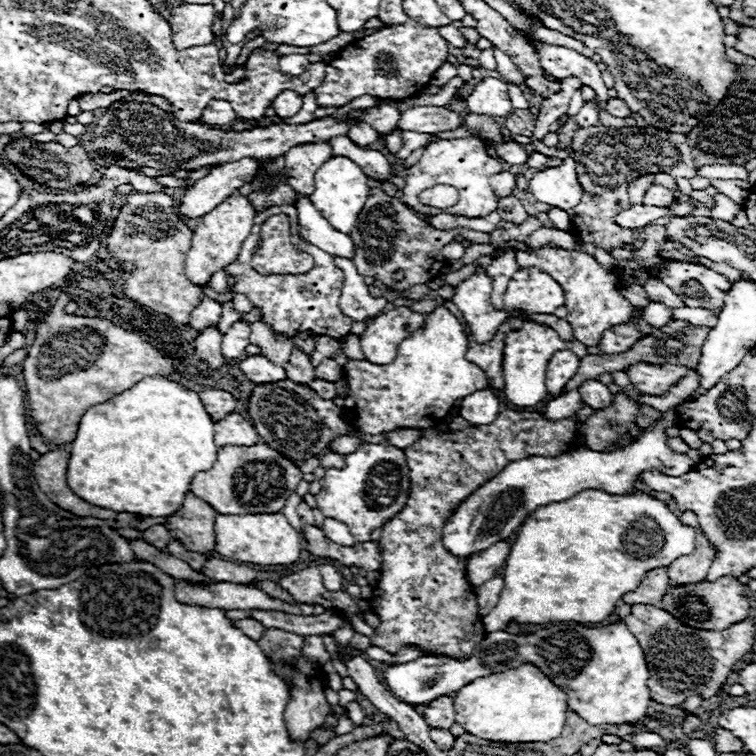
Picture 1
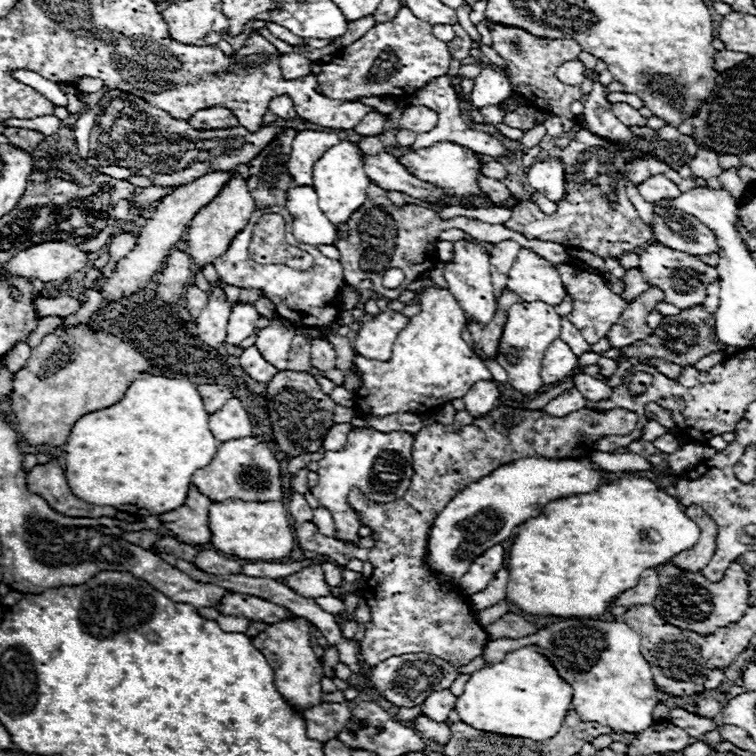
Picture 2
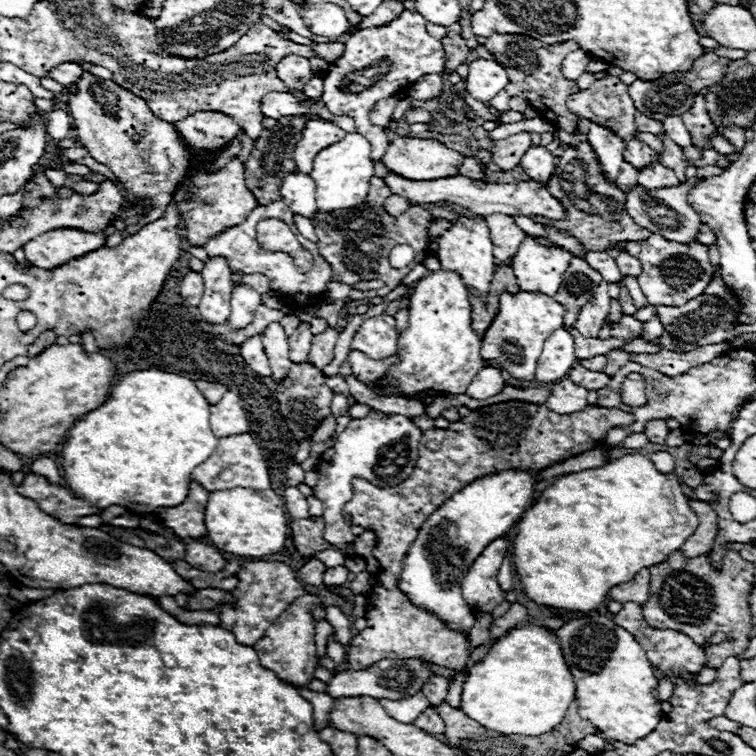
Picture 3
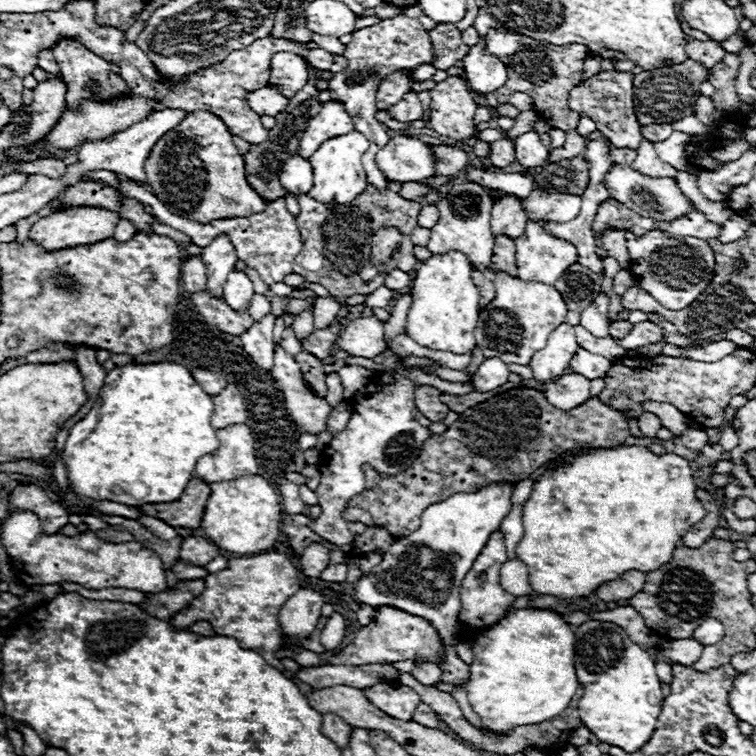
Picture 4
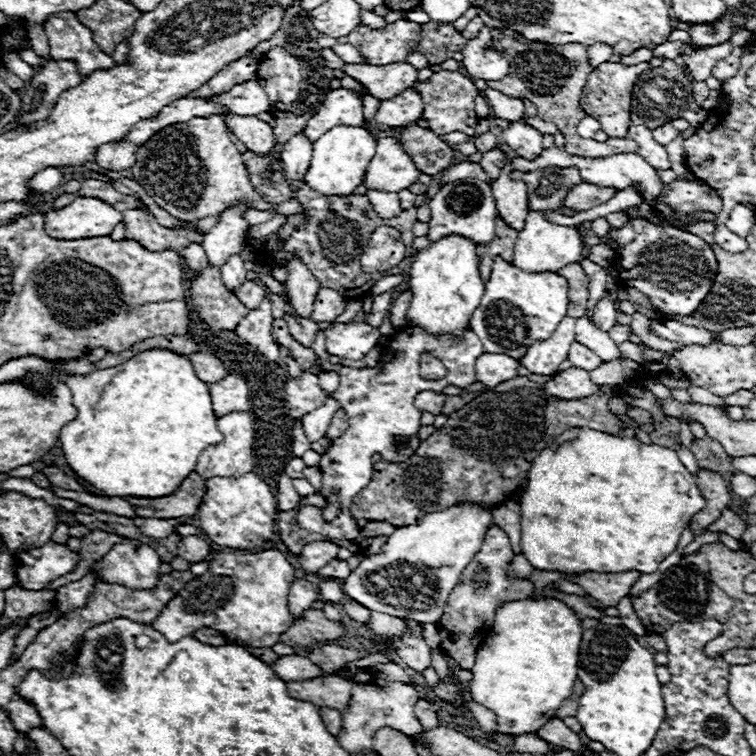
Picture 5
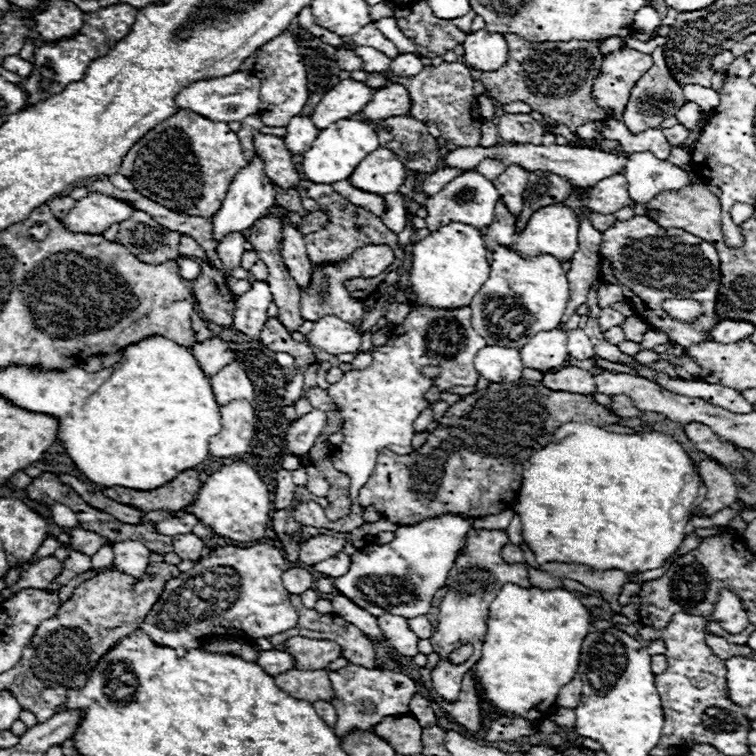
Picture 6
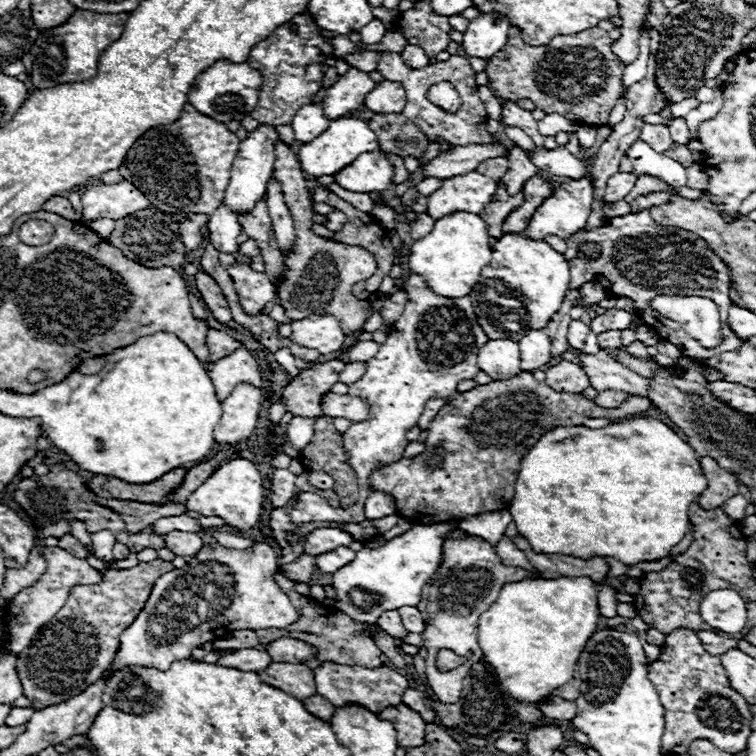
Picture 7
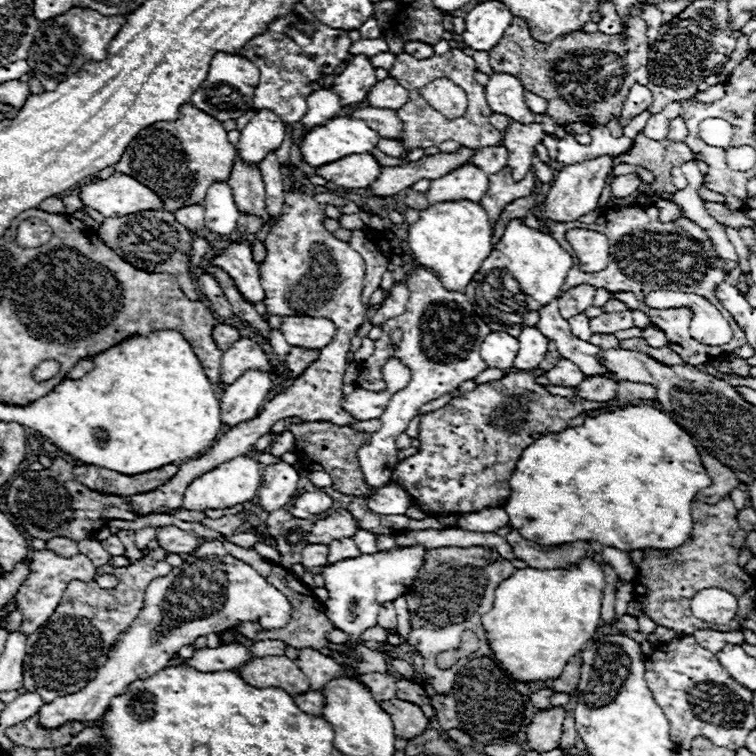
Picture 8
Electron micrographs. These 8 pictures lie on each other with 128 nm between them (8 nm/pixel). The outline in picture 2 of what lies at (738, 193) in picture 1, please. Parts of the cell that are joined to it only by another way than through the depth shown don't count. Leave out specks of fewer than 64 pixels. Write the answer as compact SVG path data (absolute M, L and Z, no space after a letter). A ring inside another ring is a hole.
M700 148L698 154L694 156L692 164L688 164L688 166L690 166L694 176L702 176L704 180L706 178L716 178L722 172L722 168L718 166L718 154L710 148Z

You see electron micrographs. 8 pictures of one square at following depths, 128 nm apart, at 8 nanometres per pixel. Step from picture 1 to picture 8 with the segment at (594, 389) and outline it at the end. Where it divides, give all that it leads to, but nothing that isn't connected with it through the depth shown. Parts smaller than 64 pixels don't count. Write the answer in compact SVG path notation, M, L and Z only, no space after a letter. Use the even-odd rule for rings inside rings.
M580 312L578 316L572 316L568 322L570 322L572 334L574 334L576 338L588 340L588 338L592 336L592 332L590 332L590 318L588 318L584 312Z

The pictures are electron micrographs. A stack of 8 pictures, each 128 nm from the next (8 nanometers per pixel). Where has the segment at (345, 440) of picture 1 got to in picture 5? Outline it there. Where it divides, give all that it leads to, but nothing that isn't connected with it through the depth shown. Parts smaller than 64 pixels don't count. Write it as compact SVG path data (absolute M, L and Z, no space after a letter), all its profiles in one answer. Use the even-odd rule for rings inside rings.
M246 280L242 286L236 288L236 296L238 296L238 300L240 300L242 304L252 304L252 306L256 306L256 304L260 304L260 300L262 300L262 296L264 296L264 288L258 286L258 284L252 282L252 280ZM304 372L298 380L286 380L286 402L288 414L292 418L302 418L326 402L326 392L318 386L316 374Z

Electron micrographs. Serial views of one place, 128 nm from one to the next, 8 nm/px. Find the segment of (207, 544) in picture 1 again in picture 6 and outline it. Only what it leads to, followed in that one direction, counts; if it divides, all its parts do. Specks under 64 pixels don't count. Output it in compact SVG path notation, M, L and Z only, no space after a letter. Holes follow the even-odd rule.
M184 470L180 472L180 476L176 476L174 480L170 480L168 484L156 488L156 490L132 490L132 488L122 488L122 486L114 486L114 488L104 488L104 496L128 504L128 506L136 506L140 510L166 510L166 512L178 512L184 510L186 506L190 506L196 498L196 492L200 490L200 480L198 480L198 472L196 470Z

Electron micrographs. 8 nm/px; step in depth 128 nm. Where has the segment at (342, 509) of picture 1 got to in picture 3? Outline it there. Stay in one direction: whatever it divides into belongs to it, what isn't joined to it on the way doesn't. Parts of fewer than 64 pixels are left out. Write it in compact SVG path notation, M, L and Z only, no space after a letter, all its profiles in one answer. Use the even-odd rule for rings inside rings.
M370 408L370 414L358 420L352 420L348 424L348 428L338 436L334 448L326 450L320 454L316 472L318 472L318 484L314 488L314 496L322 502L324 506L324 520L326 520L326 528L324 528L324 538L330 544L350 544L354 540L354 534L350 532L350 524L344 520L342 516L342 506L352 498L352 478L354 476L362 476L366 480L370 480L376 486L396 486L402 480L406 480L410 476L410 472L416 466L418 460L418 446L420 446L420 438L422 438L424 430L420 430L408 416L402 414L384 414L380 410Z

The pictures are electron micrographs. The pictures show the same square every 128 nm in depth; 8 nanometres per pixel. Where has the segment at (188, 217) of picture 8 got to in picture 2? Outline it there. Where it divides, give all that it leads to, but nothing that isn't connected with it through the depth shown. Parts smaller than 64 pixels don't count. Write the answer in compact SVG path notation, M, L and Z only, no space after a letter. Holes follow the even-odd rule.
M196 284L186 286L184 296L186 296L186 308L188 308L188 312L190 312L192 316L198 316L200 310L204 308L204 304L208 302L208 294L202 292Z

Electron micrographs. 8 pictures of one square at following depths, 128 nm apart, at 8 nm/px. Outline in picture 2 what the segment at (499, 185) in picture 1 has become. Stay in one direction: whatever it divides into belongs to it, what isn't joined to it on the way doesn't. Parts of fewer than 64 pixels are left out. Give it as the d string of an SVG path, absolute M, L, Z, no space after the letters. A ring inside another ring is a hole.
M486 162L486 164L482 164L482 174L486 174L486 176L492 176L492 178L496 178L496 180L502 180L502 178L506 178L506 168L504 168L504 164L500 164L500 162Z

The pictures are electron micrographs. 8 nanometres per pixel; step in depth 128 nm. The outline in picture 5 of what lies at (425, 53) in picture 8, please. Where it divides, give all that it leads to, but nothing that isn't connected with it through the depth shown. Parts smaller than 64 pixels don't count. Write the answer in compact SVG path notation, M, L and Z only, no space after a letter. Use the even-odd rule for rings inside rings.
M410 62L388 64L388 66L346 64L342 70L348 76L362 82L364 88L368 88L368 92L378 100L392 98L400 94L404 88L412 88L412 84L418 80L418 70Z

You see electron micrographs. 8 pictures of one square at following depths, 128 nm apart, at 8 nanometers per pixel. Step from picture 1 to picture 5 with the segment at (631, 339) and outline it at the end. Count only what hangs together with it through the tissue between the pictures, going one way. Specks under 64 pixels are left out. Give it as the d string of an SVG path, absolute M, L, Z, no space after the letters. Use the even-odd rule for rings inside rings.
M616 324L608 330L608 336L616 342L616 344L622 344L628 340L628 334L630 334L630 328L628 326L622 326L622 324Z

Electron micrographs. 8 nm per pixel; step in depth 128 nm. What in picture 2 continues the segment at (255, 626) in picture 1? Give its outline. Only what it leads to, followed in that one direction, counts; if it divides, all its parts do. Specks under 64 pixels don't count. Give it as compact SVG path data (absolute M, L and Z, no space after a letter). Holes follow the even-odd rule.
M218 616L216 622L220 624L220 628L224 628L226 632L246 632L248 628L248 620L246 618L234 618L234 616Z

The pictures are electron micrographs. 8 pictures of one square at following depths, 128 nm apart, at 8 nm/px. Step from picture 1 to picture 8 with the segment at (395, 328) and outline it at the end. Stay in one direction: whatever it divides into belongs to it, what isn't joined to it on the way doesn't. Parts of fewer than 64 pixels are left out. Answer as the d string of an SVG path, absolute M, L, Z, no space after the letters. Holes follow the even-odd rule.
M284 316L280 326L286 342L300 348L324 348L334 336L334 324L326 318L310 316Z

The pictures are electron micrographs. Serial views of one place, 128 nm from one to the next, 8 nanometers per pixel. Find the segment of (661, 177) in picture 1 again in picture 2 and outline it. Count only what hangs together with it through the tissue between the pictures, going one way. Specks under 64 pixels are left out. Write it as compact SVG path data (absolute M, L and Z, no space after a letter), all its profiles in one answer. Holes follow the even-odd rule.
M644 154L644 156L640 156L640 158L632 160L632 162L628 162L626 168L628 168L630 180L632 180L636 186L638 186L642 180L646 180L648 176L654 176L654 174L666 174L668 178L674 180L674 184L676 184L682 192L690 190L690 180L680 178L680 174L678 174L676 170L672 170L668 164L660 162L660 160L658 160L656 156L652 156L652 154Z

